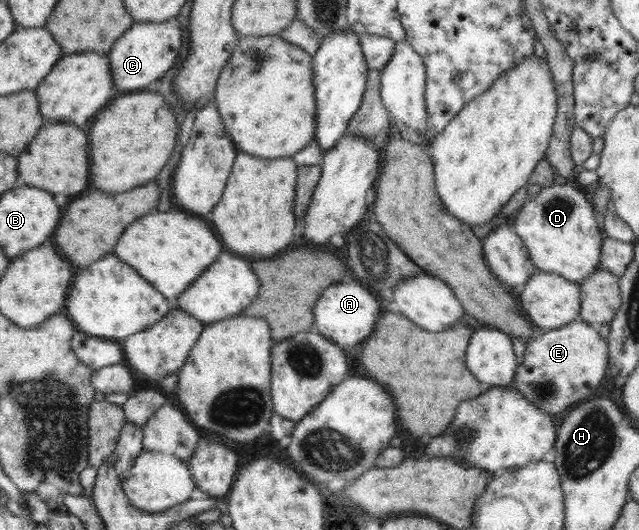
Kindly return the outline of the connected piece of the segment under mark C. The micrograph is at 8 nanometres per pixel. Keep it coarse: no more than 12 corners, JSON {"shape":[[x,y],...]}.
{"shape":[[177,16],[135,22],[106,53],[116,90],[140,90],[180,56]]}

